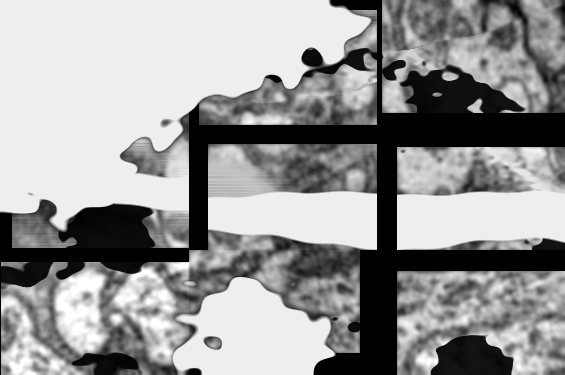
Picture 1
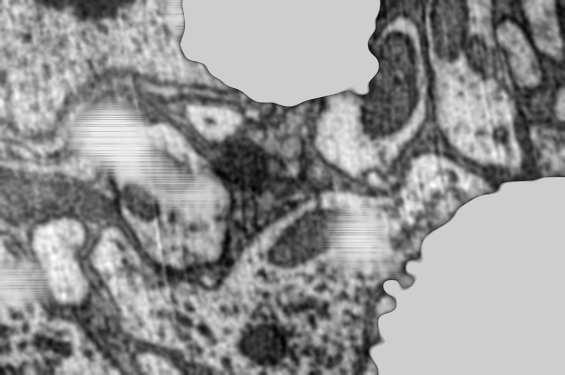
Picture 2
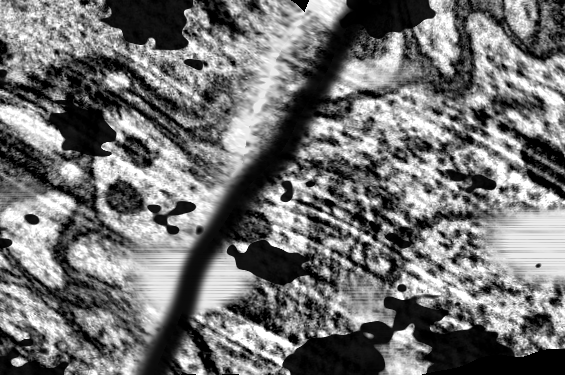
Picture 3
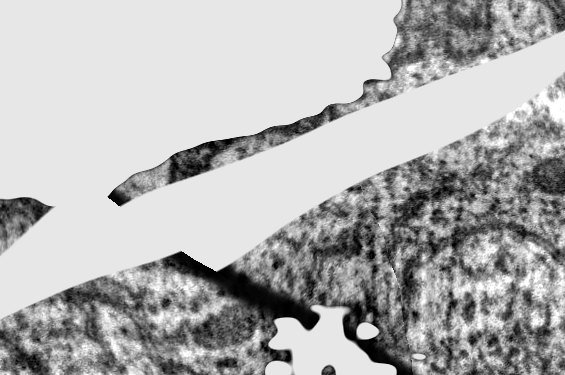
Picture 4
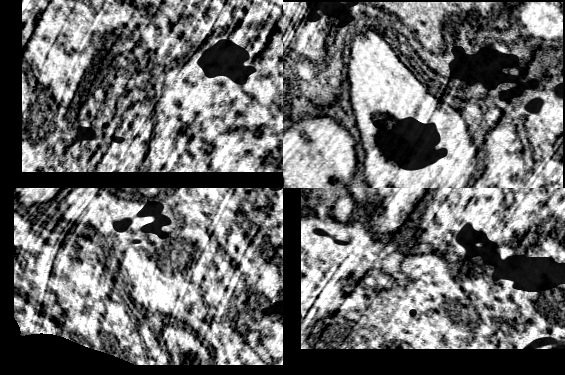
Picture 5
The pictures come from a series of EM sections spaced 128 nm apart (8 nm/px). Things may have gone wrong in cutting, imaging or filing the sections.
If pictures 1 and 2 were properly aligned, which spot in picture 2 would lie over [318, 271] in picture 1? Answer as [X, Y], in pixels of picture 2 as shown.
[307, 252]

